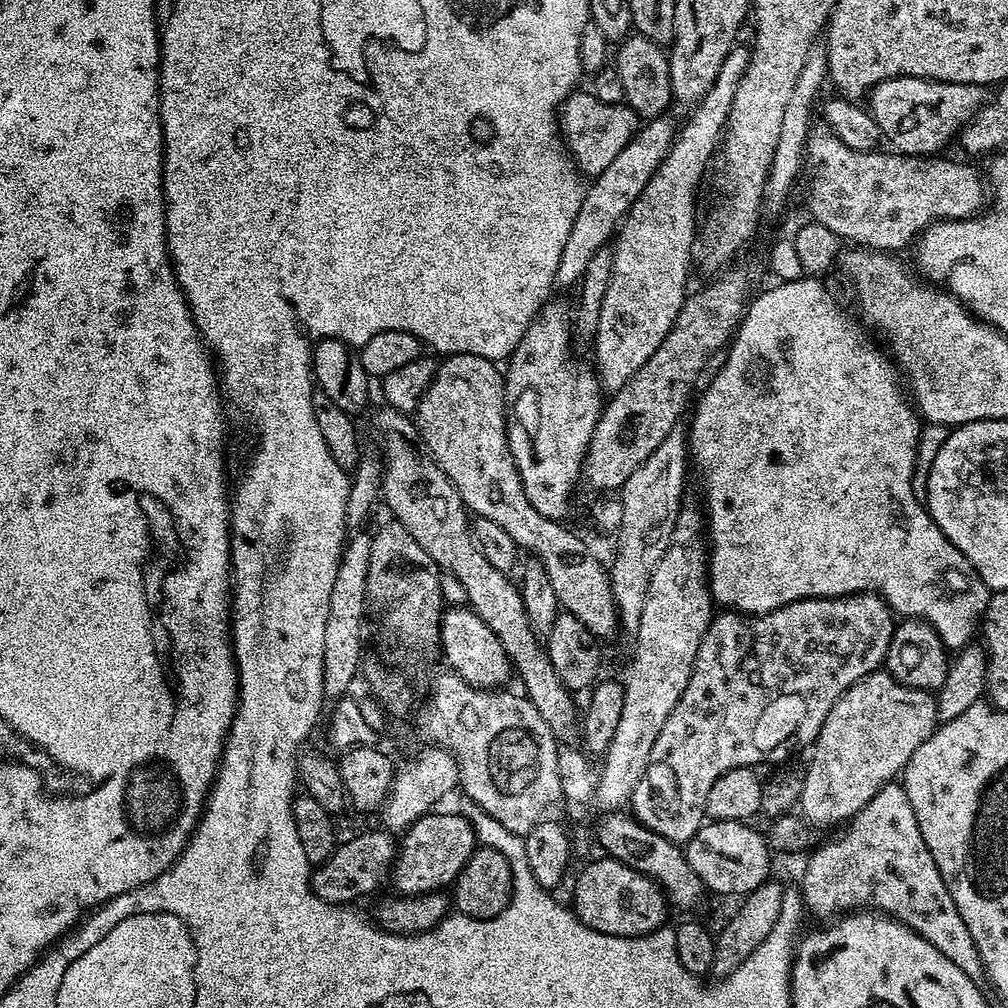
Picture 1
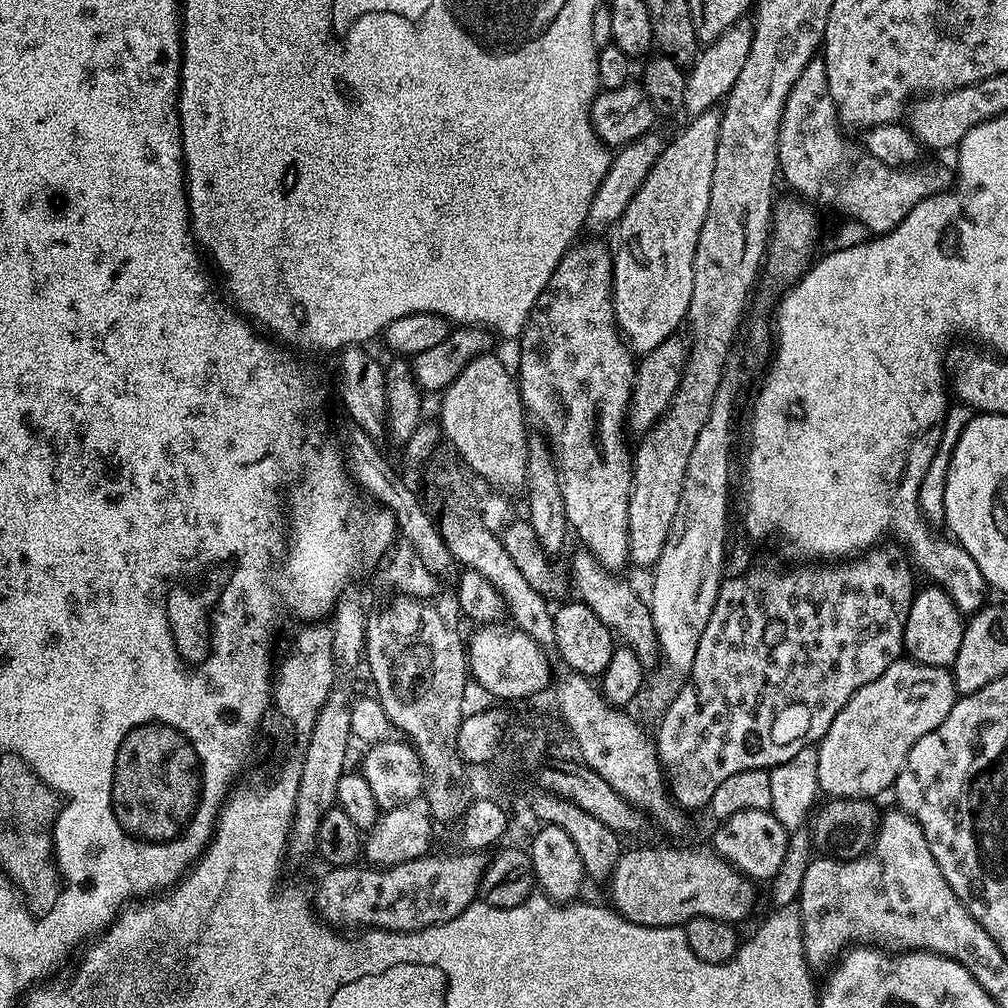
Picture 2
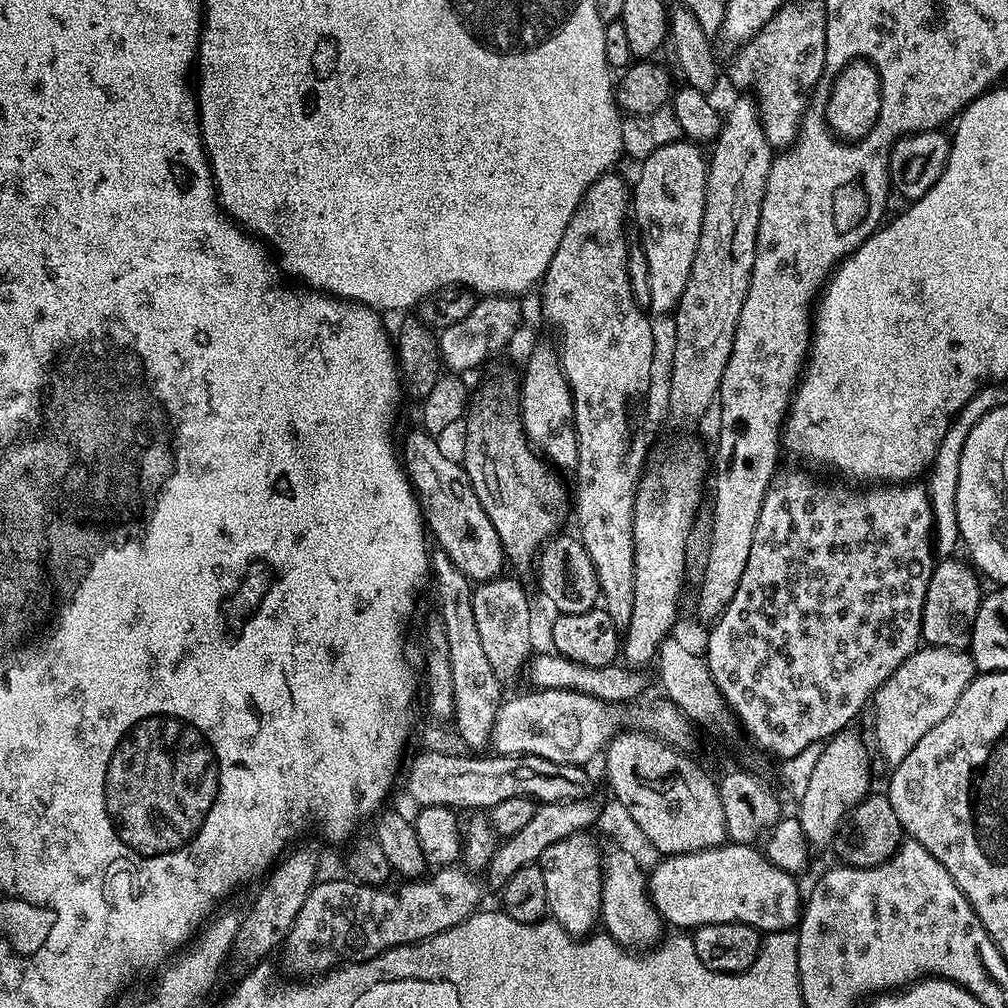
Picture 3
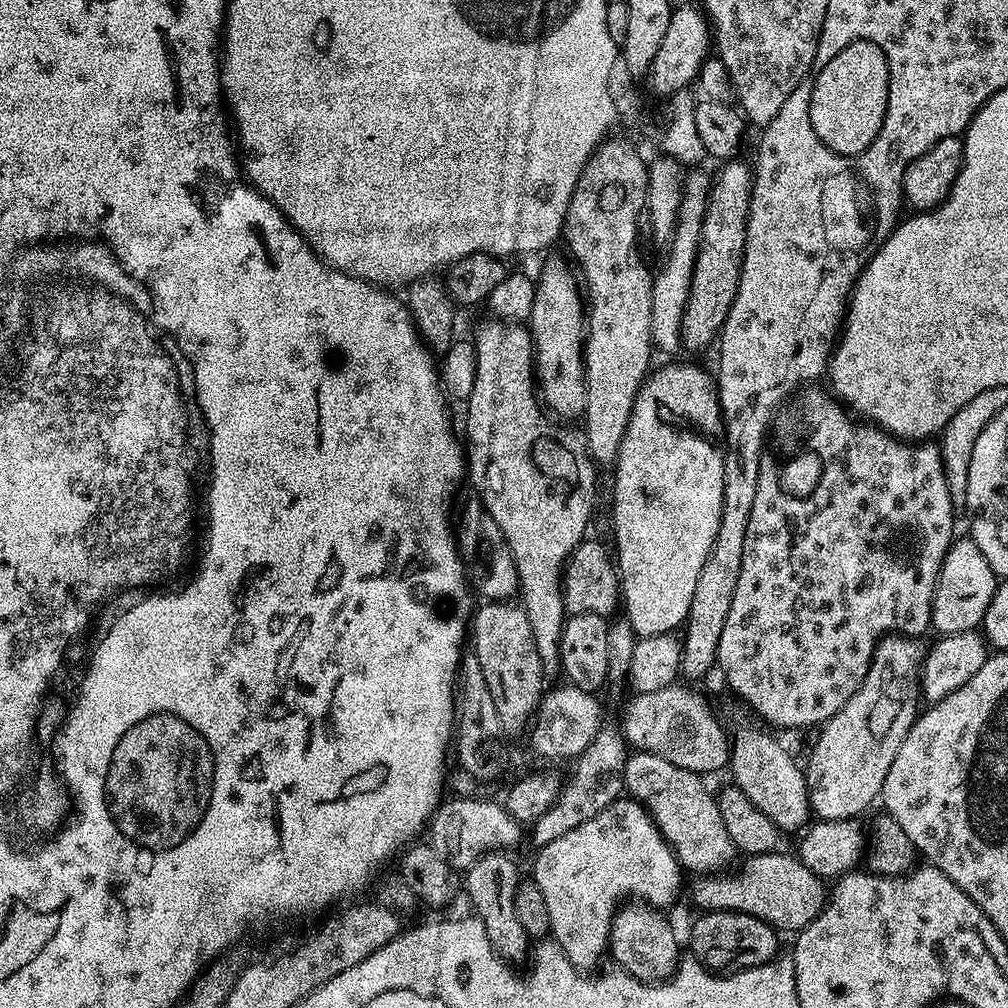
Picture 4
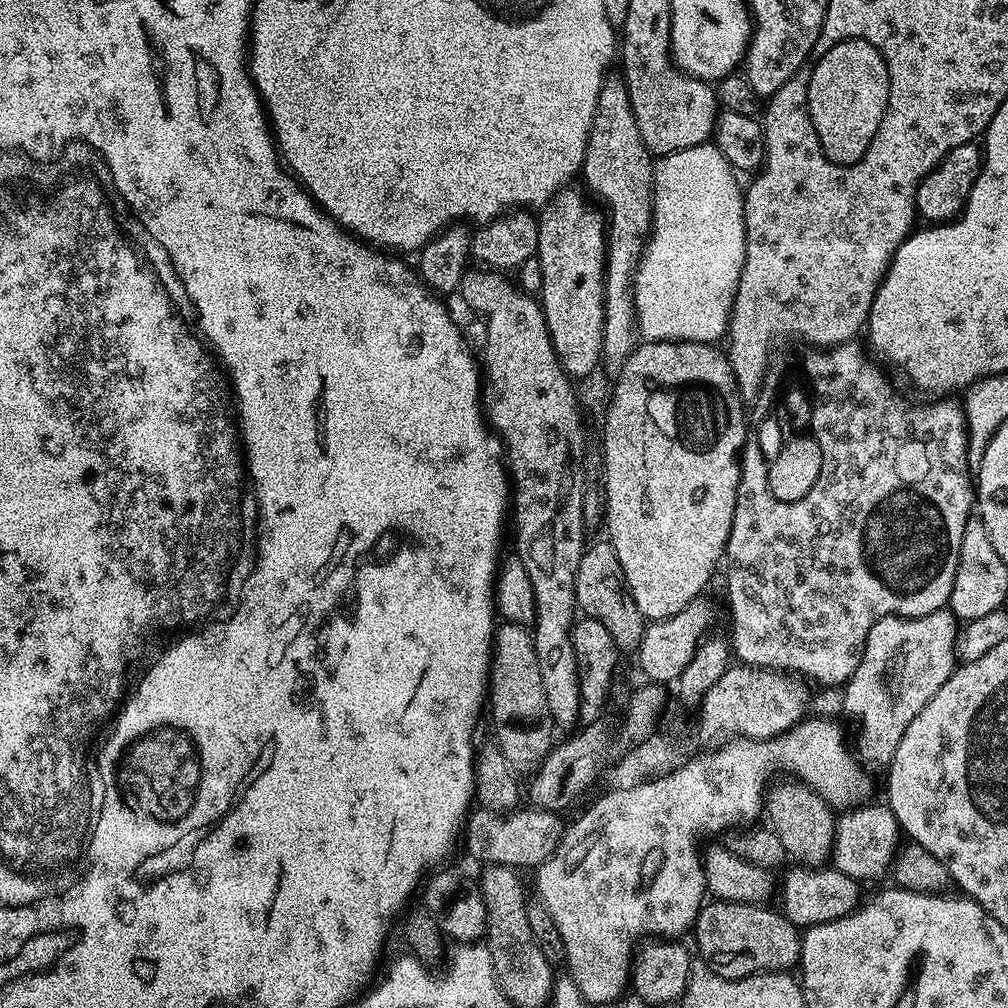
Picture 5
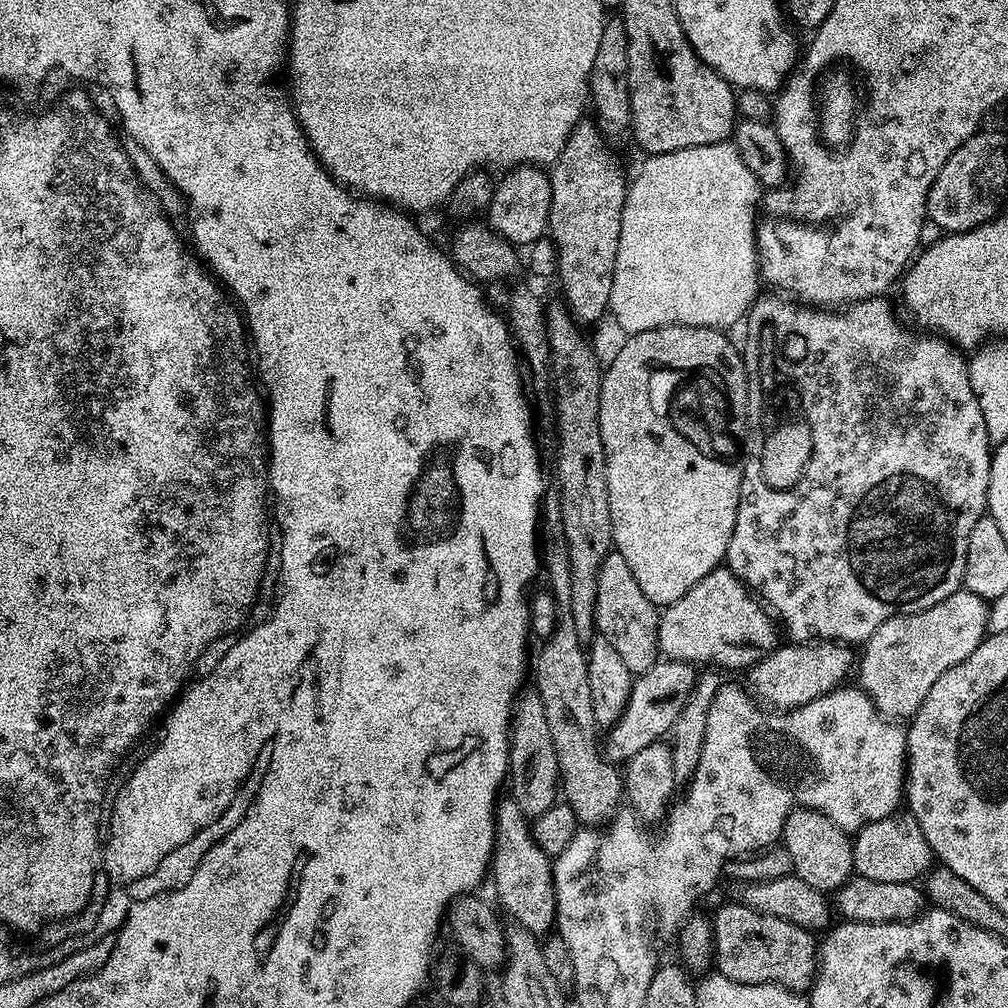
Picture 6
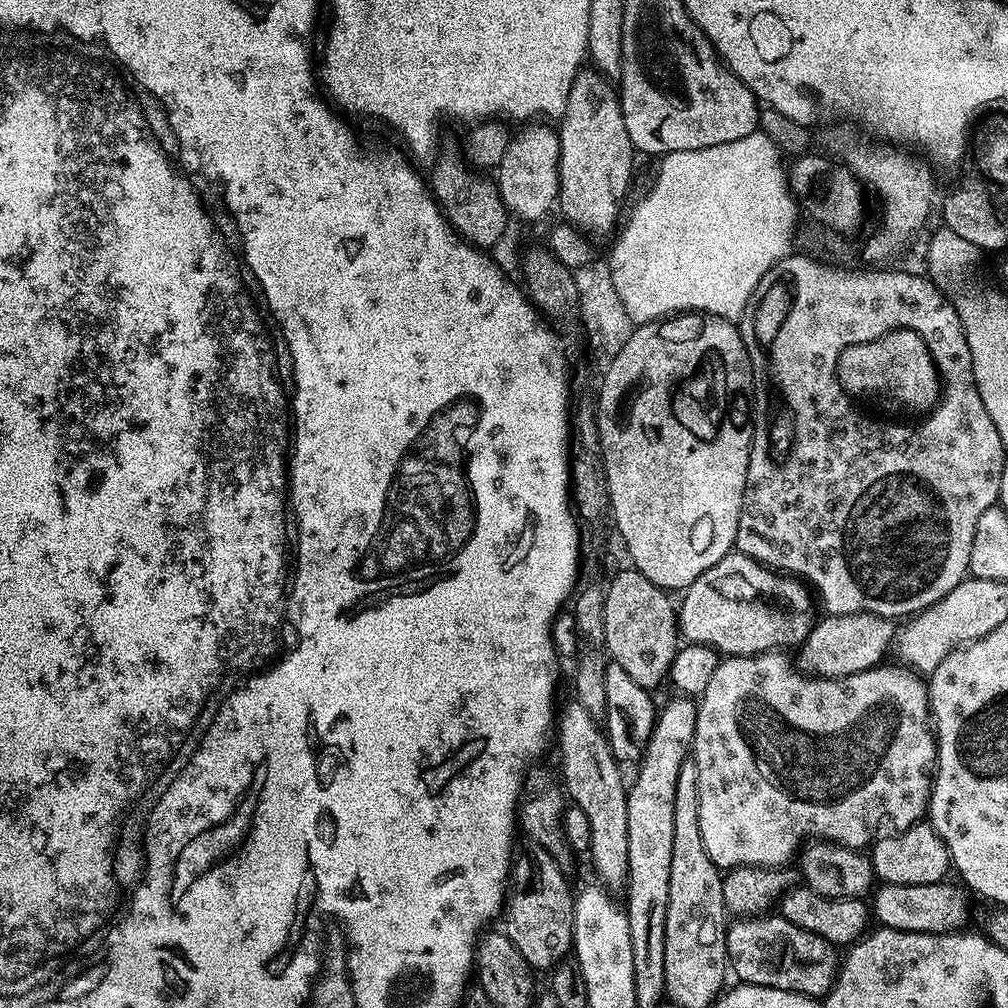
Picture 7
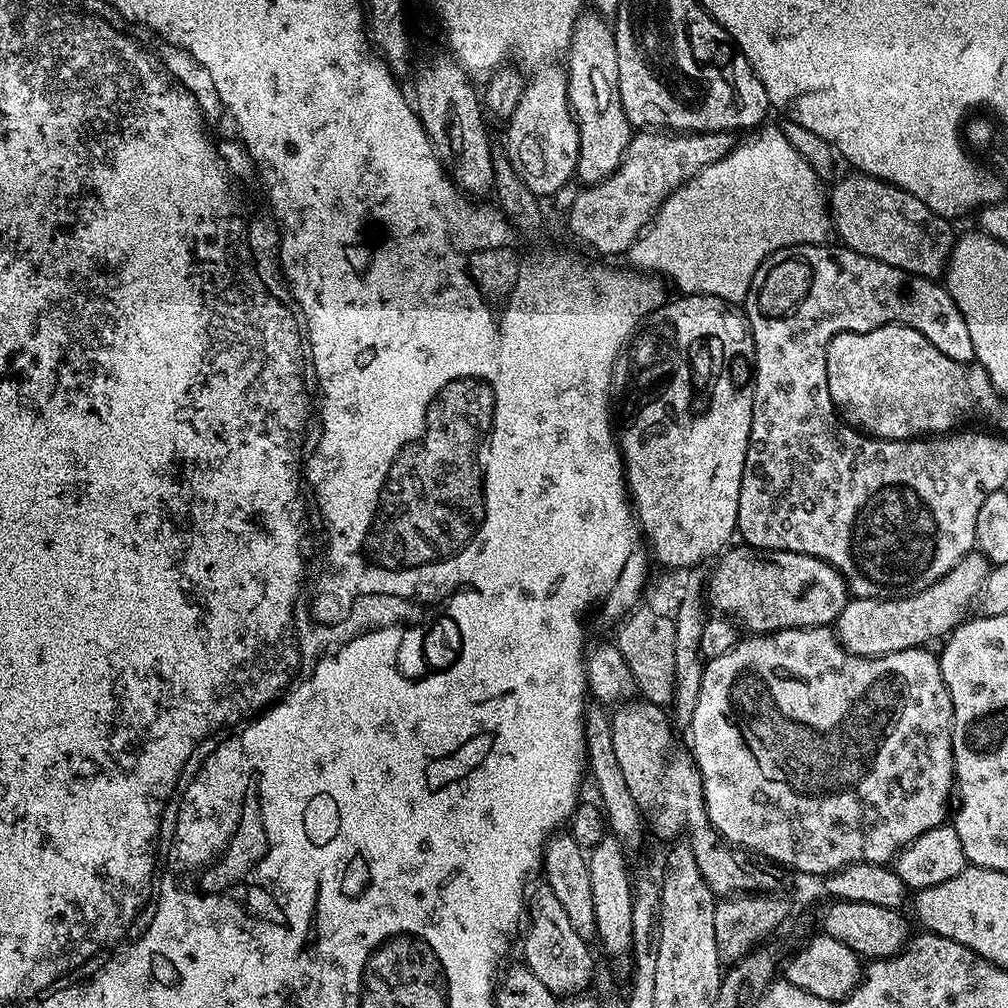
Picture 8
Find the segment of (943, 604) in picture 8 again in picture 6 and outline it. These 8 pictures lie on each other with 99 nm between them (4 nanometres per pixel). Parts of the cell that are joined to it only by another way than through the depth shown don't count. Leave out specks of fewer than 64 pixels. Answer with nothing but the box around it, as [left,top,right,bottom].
[747,640,854,709]

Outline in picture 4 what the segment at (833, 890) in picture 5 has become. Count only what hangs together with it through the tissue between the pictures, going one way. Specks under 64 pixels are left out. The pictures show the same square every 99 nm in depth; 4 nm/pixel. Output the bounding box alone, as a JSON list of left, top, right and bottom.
[692,850,826,934]

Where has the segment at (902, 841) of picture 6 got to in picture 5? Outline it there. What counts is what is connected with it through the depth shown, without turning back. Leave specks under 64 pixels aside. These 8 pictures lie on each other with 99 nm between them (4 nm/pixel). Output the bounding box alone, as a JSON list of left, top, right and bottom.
[830,802,902,882]

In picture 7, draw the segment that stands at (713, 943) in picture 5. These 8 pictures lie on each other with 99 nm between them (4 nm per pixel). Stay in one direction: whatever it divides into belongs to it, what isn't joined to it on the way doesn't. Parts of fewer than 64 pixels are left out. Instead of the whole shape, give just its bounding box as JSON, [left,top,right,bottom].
[726,914,838,998]

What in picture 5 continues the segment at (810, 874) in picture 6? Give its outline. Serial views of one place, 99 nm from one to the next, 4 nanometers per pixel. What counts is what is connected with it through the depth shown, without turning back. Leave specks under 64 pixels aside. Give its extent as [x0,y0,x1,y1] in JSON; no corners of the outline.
[763,778,837,868]

